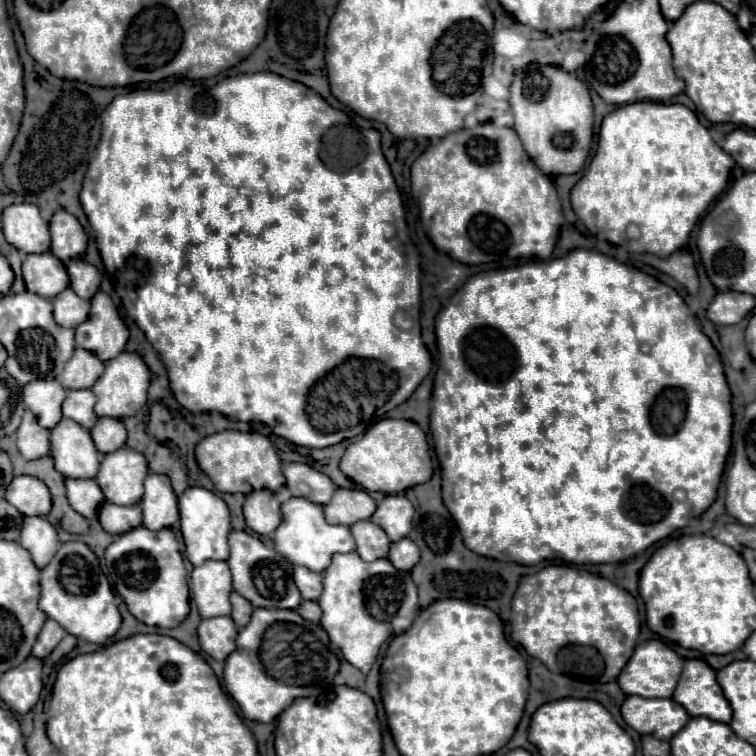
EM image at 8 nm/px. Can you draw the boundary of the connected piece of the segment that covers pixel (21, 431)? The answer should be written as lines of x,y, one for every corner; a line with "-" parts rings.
25,411
23,421
17,429
17,449
25,459
41,459
43,455
49,455
49,429
39,427
31,411

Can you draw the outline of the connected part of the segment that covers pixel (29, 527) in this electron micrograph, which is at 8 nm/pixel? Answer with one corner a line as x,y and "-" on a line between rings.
25,517
19,543
31,553
33,563
39,569
43,569
53,559
59,547
57,531
51,523
47,523
45,517

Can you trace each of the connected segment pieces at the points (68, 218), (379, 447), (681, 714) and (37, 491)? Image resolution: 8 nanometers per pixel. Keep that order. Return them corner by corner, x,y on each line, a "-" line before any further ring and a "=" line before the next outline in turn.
59,209
51,219
51,253
61,259
63,263
77,259
77,255
85,253
87,249
87,233
77,221
75,215
67,213
65,209
=
381,419
359,441
353,441
341,457
341,471
367,491
405,493
405,489
427,483
433,475
429,443
423,429
405,419
=
639,695
625,699
621,715
637,733
653,735
657,739
671,739
689,719
687,711
673,699
645,699
=
29,475
15,477
11,487
7,487
5,499
23,515
47,515
51,511
51,493
39,479
31,479

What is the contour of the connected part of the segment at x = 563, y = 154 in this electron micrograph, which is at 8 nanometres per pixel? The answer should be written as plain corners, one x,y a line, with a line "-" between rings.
531,63
515,75
509,103
515,115
513,129
545,175
571,175
585,165
593,143
593,103
583,81
561,67

